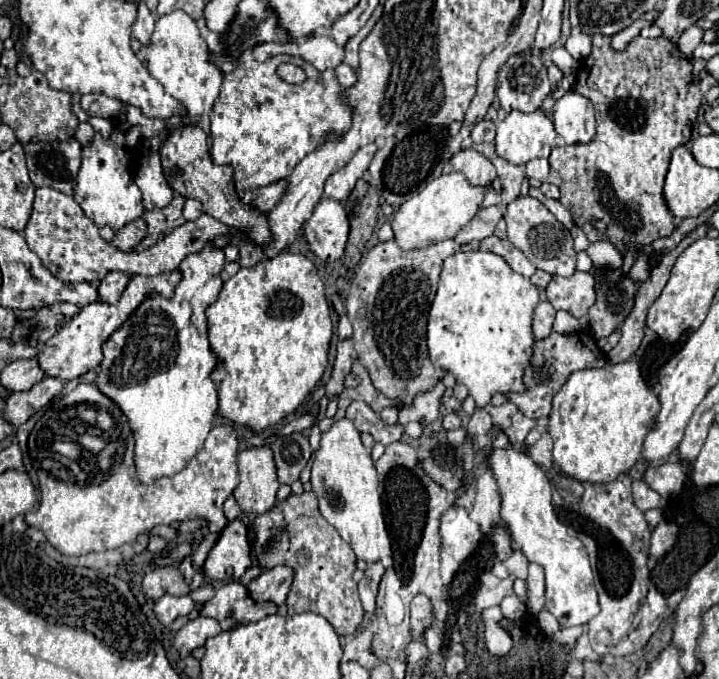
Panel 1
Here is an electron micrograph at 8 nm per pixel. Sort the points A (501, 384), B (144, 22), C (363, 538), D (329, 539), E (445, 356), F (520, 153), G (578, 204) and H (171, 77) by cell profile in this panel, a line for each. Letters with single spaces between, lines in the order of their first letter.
A E
B
C
D
F
G
H

